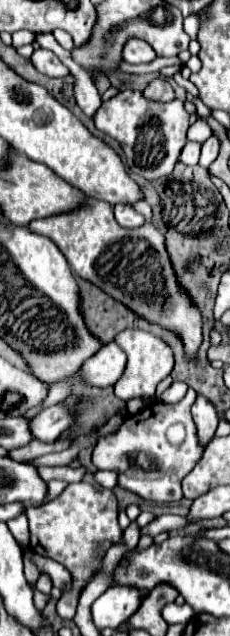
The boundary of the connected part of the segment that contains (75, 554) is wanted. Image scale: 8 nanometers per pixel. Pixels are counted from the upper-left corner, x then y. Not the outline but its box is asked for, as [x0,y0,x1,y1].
[28,481,122,619]

